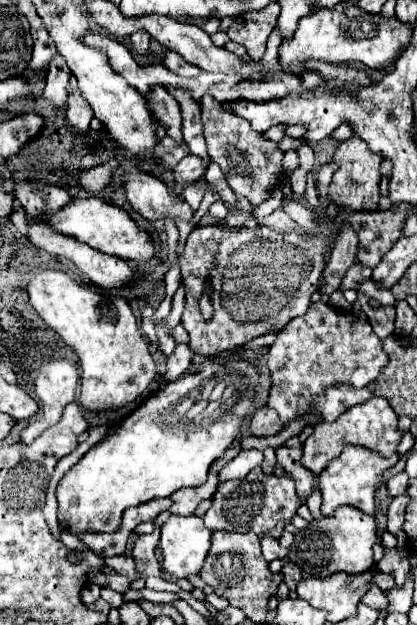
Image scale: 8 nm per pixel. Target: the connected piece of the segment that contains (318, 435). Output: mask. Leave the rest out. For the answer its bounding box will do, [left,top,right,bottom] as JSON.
[301,397,401,475]

